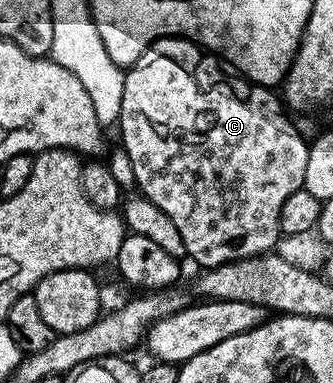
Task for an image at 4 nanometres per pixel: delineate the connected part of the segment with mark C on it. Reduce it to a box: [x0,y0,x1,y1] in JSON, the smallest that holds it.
[118,38,309,268]

